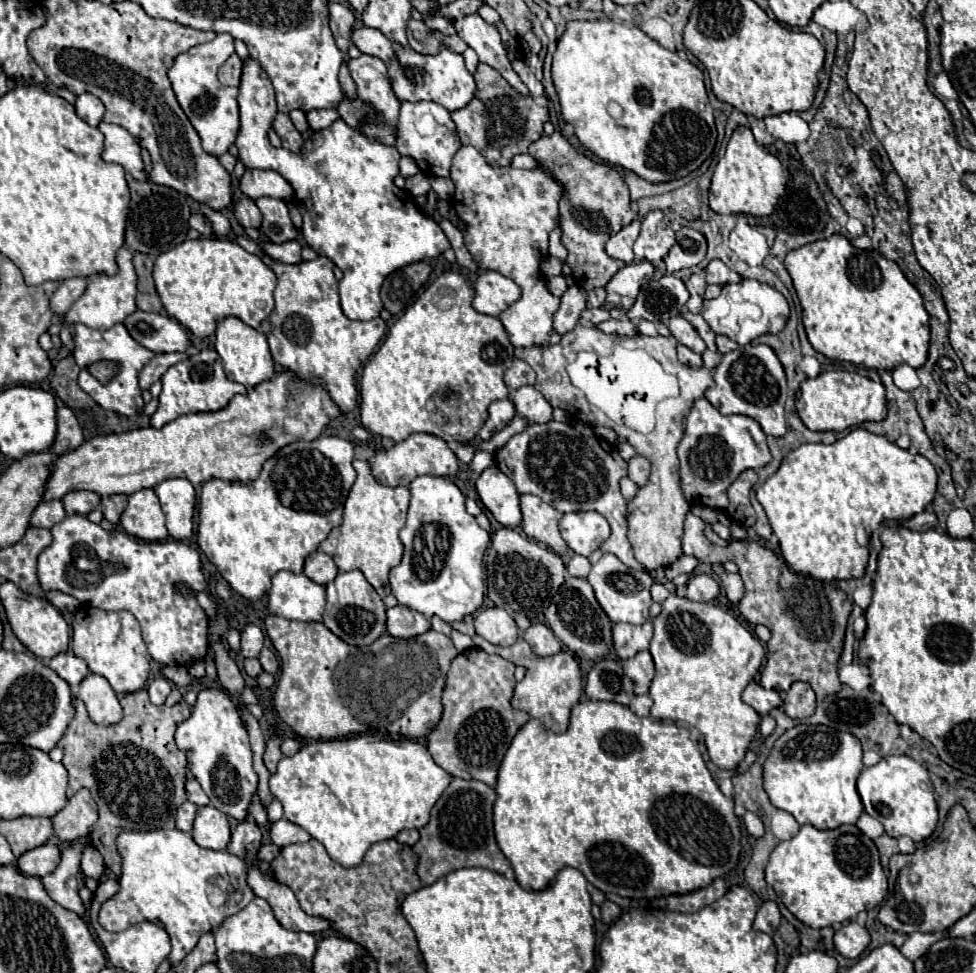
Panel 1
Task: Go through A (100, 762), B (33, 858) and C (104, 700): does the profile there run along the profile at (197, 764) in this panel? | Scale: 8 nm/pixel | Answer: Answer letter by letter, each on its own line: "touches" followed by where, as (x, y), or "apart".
A: touches (176, 743)
B: apart
C: apart

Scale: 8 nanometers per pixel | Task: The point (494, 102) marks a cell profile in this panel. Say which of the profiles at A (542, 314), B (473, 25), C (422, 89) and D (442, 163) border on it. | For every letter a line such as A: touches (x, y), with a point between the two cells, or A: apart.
A: touches (484, 157)
B: touches (504, 79)
C: touches (472, 97)
D: touches (455, 128)

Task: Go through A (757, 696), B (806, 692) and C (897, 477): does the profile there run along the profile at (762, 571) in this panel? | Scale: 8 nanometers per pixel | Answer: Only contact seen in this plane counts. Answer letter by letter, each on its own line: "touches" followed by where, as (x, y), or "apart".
A: touches (768, 688)
B: touches (804, 682)
C: touches (793, 570)

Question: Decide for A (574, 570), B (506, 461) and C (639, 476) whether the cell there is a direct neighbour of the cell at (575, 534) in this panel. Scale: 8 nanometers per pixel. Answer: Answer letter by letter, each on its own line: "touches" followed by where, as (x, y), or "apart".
A: touches (580, 554)
B: touches (598, 514)
C: apart

